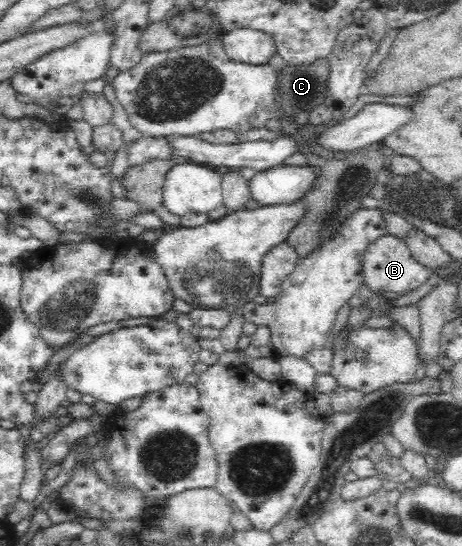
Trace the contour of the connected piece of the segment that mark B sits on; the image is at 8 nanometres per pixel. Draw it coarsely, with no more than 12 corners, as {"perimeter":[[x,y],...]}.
{"perimeter":[[387,233],[366,246],[364,284],[404,295],[433,269]]}

